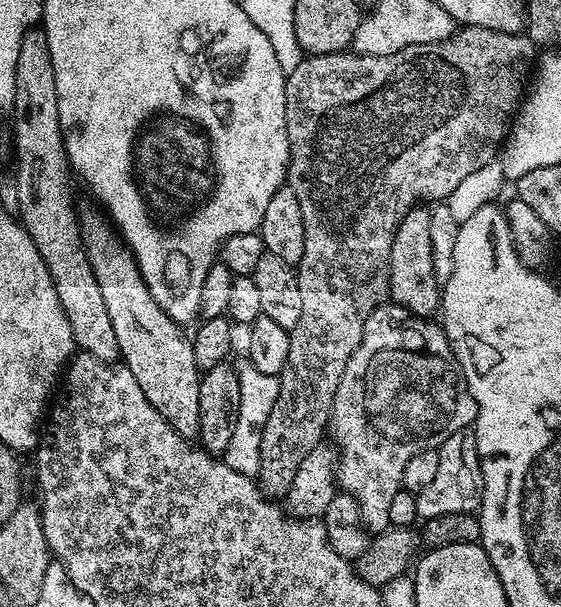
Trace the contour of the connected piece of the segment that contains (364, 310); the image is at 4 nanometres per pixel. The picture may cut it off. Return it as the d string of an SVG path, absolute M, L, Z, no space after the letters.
M461 26L454 29L453 35L447 40L439 40L435 44L419 44L418 46L408 46L399 52L395 52L391 56L367 56L366 54L355 54L352 52L342 52L340 54L315 54L312 56L302 57L299 68L295 68L285 80L285 119L287 120L287 140L289 141L289 168L287 171L287 184L291 188L291 192L295 192L295 200L299 200L299 212L303 212L303 256L298 260L295 267L297 279L299 280L299 296L303 300L303 312L299 312L299 324L295 324L295 328L289 331L289 347L287 348L287 364L283 364L279 375L281 383L279 384L279 396L275 400L275 408L271 408L271 412L267 416L267 424L263 424L263 444L259 444L259 472L255 476L255 481L264 492L266 498L274 500L284 499L285 494L291 488L291 480L295 480L295 472L299 469L299 464L307 457L307 452L311 452L311 448L322 445L323 439L327 434L329 425L329 417L331 416L331 404L335 400L335 392L341 383L343 376L343 368L347 368L347 360L351 360L351 352L355 352L355 348L359 348L359 340L363 336L363 324L367 324L367 316L371 316L371 312L376 306L386 305L389 298L389 273L391 272L391 244L395 240L395 232L399 228L399 224L403 220L403 216L407 216L407 212L411 212L411 208L418 204L428 203L428 198L437 198L433 200L448 199L451 192L455 192L455 188L461 183L466 176L471 176L471 172L475 172L478 168L483 168L483 164L494 161L498 157L499 151L507 137L507 127L510 125L511 119L514 117L515 111L518 109L519 103L523 98L523 91L527 86L527 78L525 82L525 73L532 71L535 66L535 43L524 33L508 34L507 32L495 32L491 28L479 28L478 26Z

